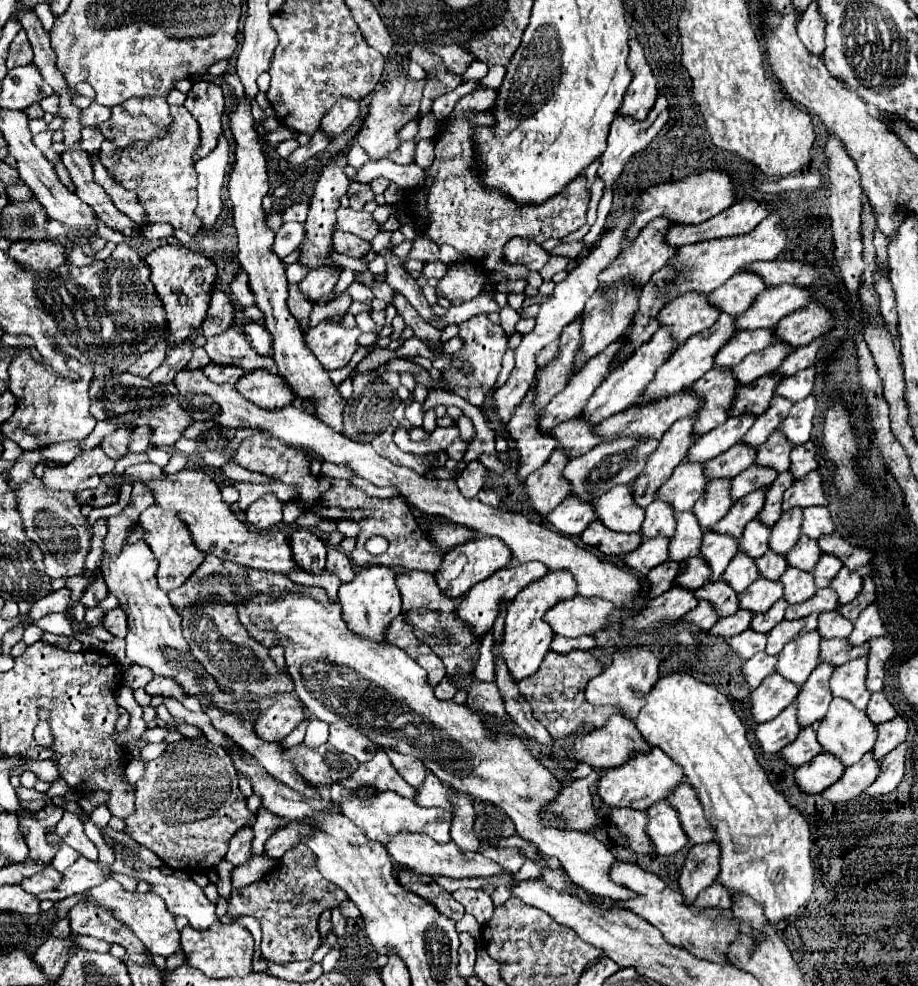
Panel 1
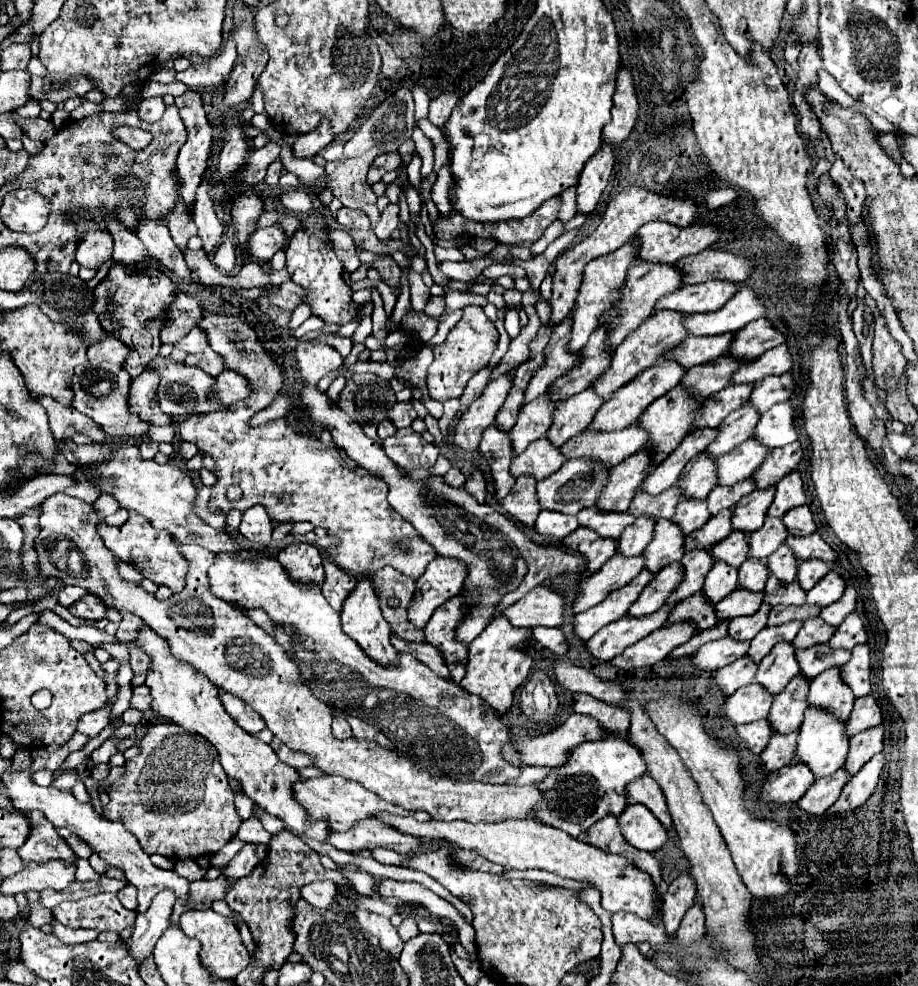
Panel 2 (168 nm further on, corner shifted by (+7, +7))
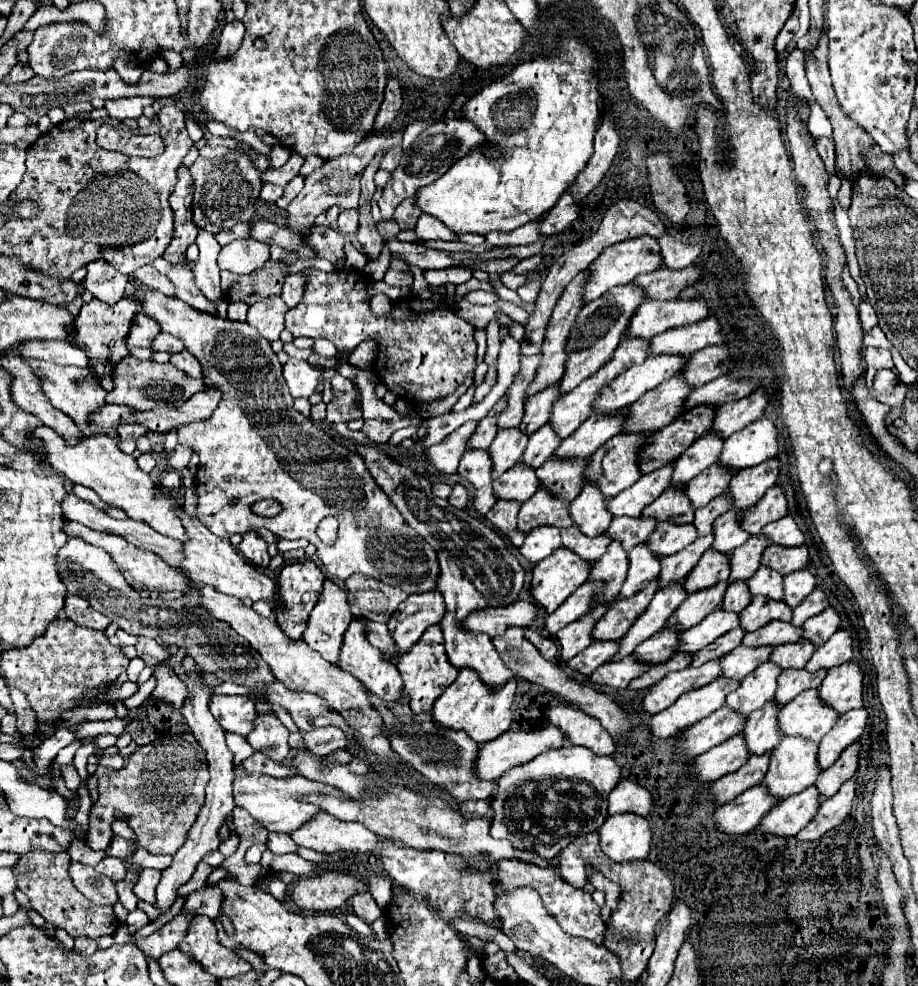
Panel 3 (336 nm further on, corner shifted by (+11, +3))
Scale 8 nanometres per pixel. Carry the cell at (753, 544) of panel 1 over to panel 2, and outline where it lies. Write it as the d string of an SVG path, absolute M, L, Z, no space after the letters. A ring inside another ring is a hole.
M733 530L725 540L721 540L719 544L715 544L711 548L715 560L723 560L731 566L739 566L745 562L747 554L749 554L749 542L747 542L747 534L745 532L737 532Z

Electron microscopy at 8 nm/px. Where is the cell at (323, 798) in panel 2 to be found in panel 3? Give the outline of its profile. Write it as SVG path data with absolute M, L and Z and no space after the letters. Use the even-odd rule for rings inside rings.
M235 772L235 780L233 780L235 806L247 810L269 832L289 834L293 830L301 828L301 824L305 824L305 820L309 820L317 812L321 812L315 804L299 800L301 796L309 796L313 792L331 792L335 796L343 796L341 790L333 790L327 784L307 780L299 774L291 774L291 776L285 776L285 778L271 778L271 776L259 774L259 772L257 774L239 774L239 772Z

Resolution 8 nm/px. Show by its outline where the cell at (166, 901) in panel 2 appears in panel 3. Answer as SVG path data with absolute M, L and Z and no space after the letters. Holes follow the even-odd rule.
M193 686L189 688L189 696L181 708L183 718L187 720L193 736L197 738L199 746L205 750L207 756L207 764L209 764L209 774L211 780L207 784L207 798L205 798L205 806L201 808L195 824L191 826L185 844L177 850L177 854L173 856L173 862L169 868L165 868L161 872L161 882L157 886L157 902L155 906L163 912L169 910L169 906L175 902L177 898L177 888L185 882L191 880L197 864L201 862L201 858L213 850L219 848L221 838L219 838L219 828L223 824L223 820L227 818L229 812L233 812L233 796L231 796L231 782L233 782L233 752L227 748L225 744L225 730L217 724L217 720L213 718L213 714L209 712L207 704L209 704L209 688L207 686Z

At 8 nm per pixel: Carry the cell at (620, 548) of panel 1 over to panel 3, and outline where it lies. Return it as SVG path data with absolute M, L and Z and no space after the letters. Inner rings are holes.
M559 548L553 556L541 560L541 564L533 568L531 596L547 610L547 614L551 614L589 578L589 572L591 564L585 566L573 552Z

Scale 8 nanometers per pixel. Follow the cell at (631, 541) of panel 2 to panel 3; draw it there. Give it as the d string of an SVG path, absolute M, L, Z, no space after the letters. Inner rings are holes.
M611 542L605 556L591 566L591 574L589 580L593 582L605 582L605 590L601 592L601 596L593 598L593 606L597 604L607 604L613 602L625 582L625 572L629 568L629 560L627 560L627 552L621 548L621 544Z

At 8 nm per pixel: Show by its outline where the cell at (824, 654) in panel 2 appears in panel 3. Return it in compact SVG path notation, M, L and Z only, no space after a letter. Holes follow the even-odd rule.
M789 670L789 672L781 672L777 678L777 692L773 696L773 702L783 708L785 704L789 704L795 696L799 696L801 692L809 690L809 688L819 688L821 680L825 678L827 672L805 672L805 670Z

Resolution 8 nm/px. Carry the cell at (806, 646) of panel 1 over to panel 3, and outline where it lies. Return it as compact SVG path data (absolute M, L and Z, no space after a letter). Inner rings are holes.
M761 664L755 668L749 676L745 676L739 684L737 690L733 690L727 698L725 704L737 712L747 716L749 712L761 708L765 702L773 698L773 692L777 690L777 676L781 670L775 664Z

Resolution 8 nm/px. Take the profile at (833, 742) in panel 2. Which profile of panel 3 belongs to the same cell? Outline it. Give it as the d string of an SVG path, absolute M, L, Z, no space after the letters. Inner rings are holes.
M783 738L771 750L769 768L761 784L773 798L785 800L813 786L819 774L817 744L809 744L809 740Z

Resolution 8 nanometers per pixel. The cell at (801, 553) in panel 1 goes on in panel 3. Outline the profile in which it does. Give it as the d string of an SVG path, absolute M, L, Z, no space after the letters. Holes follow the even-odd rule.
M759 568L751 580L747 580L747 588L751 596L765 596L771 600L781 600L783 592L783 576L777 576L771 568Z

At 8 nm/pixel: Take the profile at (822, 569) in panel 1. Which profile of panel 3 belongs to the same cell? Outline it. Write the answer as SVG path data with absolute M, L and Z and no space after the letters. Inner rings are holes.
M797 570L783 578L783 602L791 608L801 604L801 600L815 588L815 576L809 570Z

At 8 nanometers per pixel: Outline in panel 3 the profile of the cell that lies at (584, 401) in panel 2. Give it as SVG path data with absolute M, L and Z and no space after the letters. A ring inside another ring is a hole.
M545 424L537 432L533 432L533 436L529 436L529 444L521 456L521 464L529 468L539 468L545 460L553 456L553 448L557 448L559 442L561 438L553 432L553 428L549 428L549 424Z

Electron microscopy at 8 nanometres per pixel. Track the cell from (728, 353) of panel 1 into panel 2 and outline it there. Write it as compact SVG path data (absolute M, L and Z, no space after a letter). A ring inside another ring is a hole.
M721 334L721 336L687 336L677 348L665 352L663 358L673 358L685 368L705 364L709 360L715 360L717 356L723 356L735 334Z

